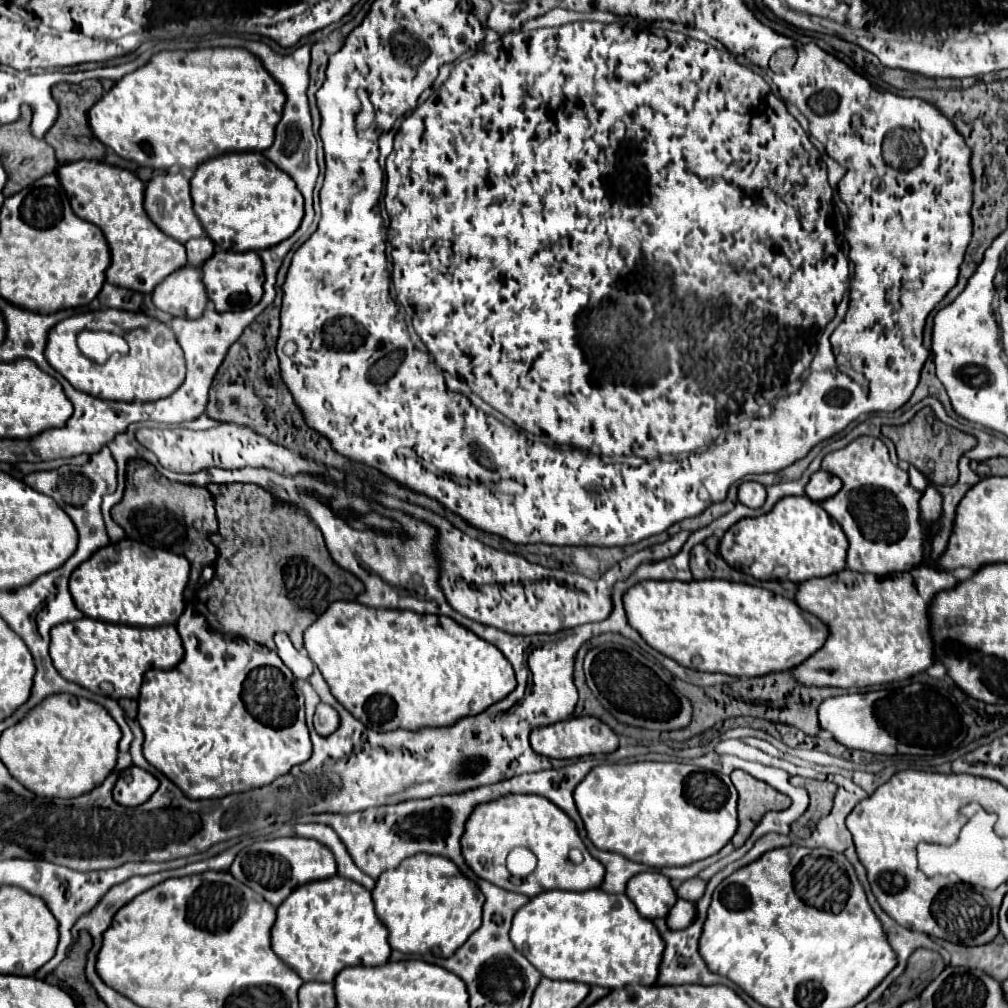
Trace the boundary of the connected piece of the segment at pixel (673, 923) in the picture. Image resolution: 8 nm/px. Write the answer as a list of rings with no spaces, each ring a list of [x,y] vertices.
[[[677,901],[673,905],[673,909],[669,911],[669,917],[667,917],[667,925],[669,929],[685,929],[691,925],[695,917],[695,903],[691,901]]]

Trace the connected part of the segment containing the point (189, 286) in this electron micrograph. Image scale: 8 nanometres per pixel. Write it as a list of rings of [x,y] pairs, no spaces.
[[[185,265],[167,275],[153,289],[151,295],[155,307],[165,313],[171,313],[173,317],[201,317],[207,305],[207,293],[201,281],[201,273],[191,265]]]

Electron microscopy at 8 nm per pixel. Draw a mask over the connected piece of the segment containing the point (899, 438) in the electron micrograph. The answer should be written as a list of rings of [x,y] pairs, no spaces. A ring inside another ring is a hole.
[[[929,407],[921,409],[909,423],[905,423],[901,427],[883,427],[881,431],[883,431],[885,437],[889,437],[895,443],[899,459],[917,467],[937,487],[957,483],[957,477],[959,477],[957,463],[959,463],[961,455],[967,449],[977,445],[977,439],[973,435],[967,435],[967,433],[955,429],[955,427],[945,425],[943,421],[939,421],[935,417],[935,413]]]

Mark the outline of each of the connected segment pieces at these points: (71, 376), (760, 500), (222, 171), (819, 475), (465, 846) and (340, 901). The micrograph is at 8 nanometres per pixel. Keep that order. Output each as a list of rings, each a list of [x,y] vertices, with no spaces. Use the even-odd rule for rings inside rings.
[[[99,309],[63,319],[49,331],[45,359],[75,389],[95,397],[105,397],[109,401],[157,401],[169,397],[185,381],[185,357],[179,343],[175,341],[173,331],[155,317],[123,309]],[[85,329],[109,331],[123,337],[129,345],[129,353],[125,357],[111,357],[103,365],[87,359],[77,347],[77,333]]]
[[[745,481],[739,485],[737,497],[739,497],[739,503],[743,503],[745,507],[759,509],[765,503],[765,487],[753,481]]]
[[[225,153],[197,167],[191,179],[193,209],[209,239],[223,251],[261,251],[291,237],[303,219],[303,197],[295,181],[277,169],[263,153]]]
[[[817,471],[817,473],[813,473],[813,477],[811,477],[811,481],[809,481],[809,485],[807,485],[805,491],[807,491],[807,495],[809,495],[813,501],[821,503],[821,501],[825,501],[825,499],[837,495],[839,489],[841,489],[841,485],[843,485],[843,483],[841,483],[839,477],[831,475],[831,473],[827,473],[827,471]]]
[[[505,795],[493,801],[479,803],[465,823],[465,833],[461,837],[461,853],[465,857],[465,863],[473,869],[477,877],[497,887],[523,893],[527,897],[535,897],[549,889],[595,889],[605,875],[603,865],[593,859],[585,849],[573,821],[569,821],[569,817],[561,813],[557,805],[537,795]],[[513,847],[527,847],[537,855],[537,869],[529,877],[525,877],[521,885],[509,883],[509,871],[505,867],[505,859]],[[575,847],[579,847],[583,853],[583,863],[579,865],[567,859],[567,853]]]
[[[339,875],[301,885],[281,903],[281,907],[277,907],[277,921],[271,929],[271,947],[285,965],[297,971],[303,982],[334,981],[335,975],[345,967],[385,965],[391,955],[391,947],[387,943],[387,929],[375,915],[371,893],[355,881],[343,879]]]

